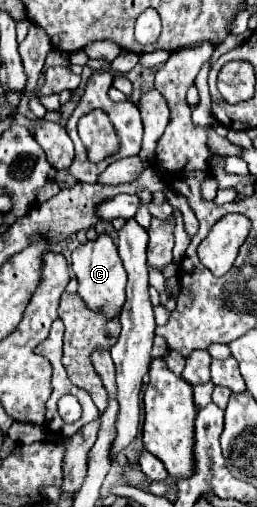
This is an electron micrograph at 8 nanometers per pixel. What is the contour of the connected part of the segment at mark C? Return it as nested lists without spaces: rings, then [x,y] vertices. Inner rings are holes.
[[[98,235],[94,241],[82,243],[72,253],[72,271],[78,279],[78,293],[86,301],[86,305],[94,311],[102,309],[106,317],[114,317],[120,313],[126,301],[126,269],[122,267],[122,259],[118,255],[118,247],[114,245],[110,235]]]

